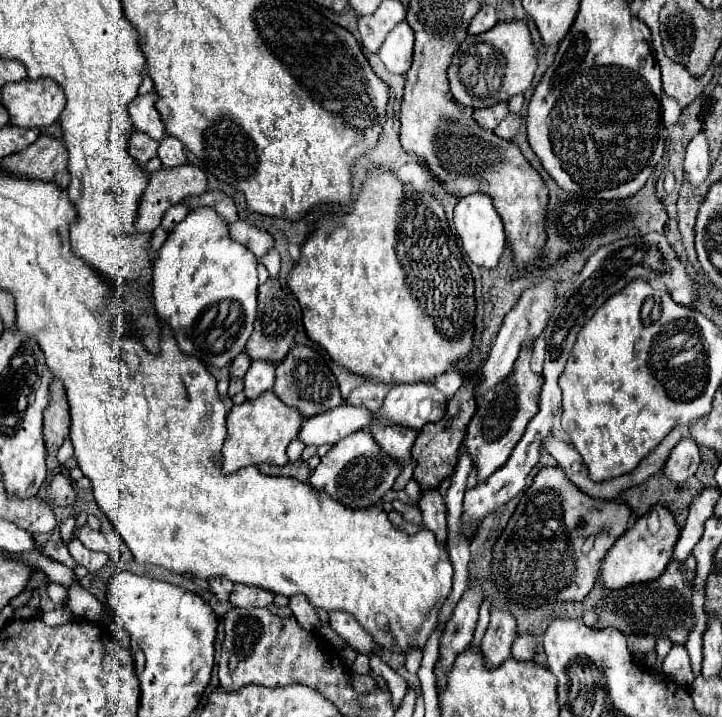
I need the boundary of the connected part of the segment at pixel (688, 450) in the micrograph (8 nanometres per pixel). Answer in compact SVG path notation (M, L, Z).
M684 437L670 453L666 465L664 465L664 475L672 479L674 483L682 483L684 479L692 477L700 465L700 449L692 437Z

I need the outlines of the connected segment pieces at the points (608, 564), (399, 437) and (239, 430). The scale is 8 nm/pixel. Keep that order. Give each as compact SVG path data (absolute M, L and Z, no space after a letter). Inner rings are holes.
M654 505L650 513L642 515L616 543L614 547L608 551L606 559L602 561L602 569L600 569L600 579L604 583L604 589L606 591L616 591L616 589L624 589L632 583L642 583L642 581L652 581L652 579L658 579L670 557L672 557L672 551L674 551L674 545L680 537L680 531L682 527L678 527L676 519L674 519L674 513L668 511L664 505ZM656 515L658 519L658 527L652 529L650 527L650 517Z
M376 419L368 425L368 429L374 435L376 443L382 447L382 451L386 451L388 455L392 455L394 459L398 459L404 465L402 475L394 483L394 491L404 489L406 483L412 479L414 467L410 463L410 449L412 449L412 443L418 433L408 427L386 427L384 423L378 423Z
M264 391L258 399L246 399L242 405L234 405L226 417L228 435L222 447L222 471L236 473L248 465L284 465L288 463L286 447L298 435L302 425L302 415L298 409L284 405L274 391Z

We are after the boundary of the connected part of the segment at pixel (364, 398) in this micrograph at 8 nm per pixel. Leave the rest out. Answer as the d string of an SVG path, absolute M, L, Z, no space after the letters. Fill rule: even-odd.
M366 381L364 385L356 387L350 393L346 403L348 405L356 405L356 407L368 407L372 413L376 413L378 407L382 407L382 399L386 397L388 391L390 391L390 385L386 385L386 383Z

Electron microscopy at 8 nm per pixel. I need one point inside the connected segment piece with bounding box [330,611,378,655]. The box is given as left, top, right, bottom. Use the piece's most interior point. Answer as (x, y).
(343, 623)

